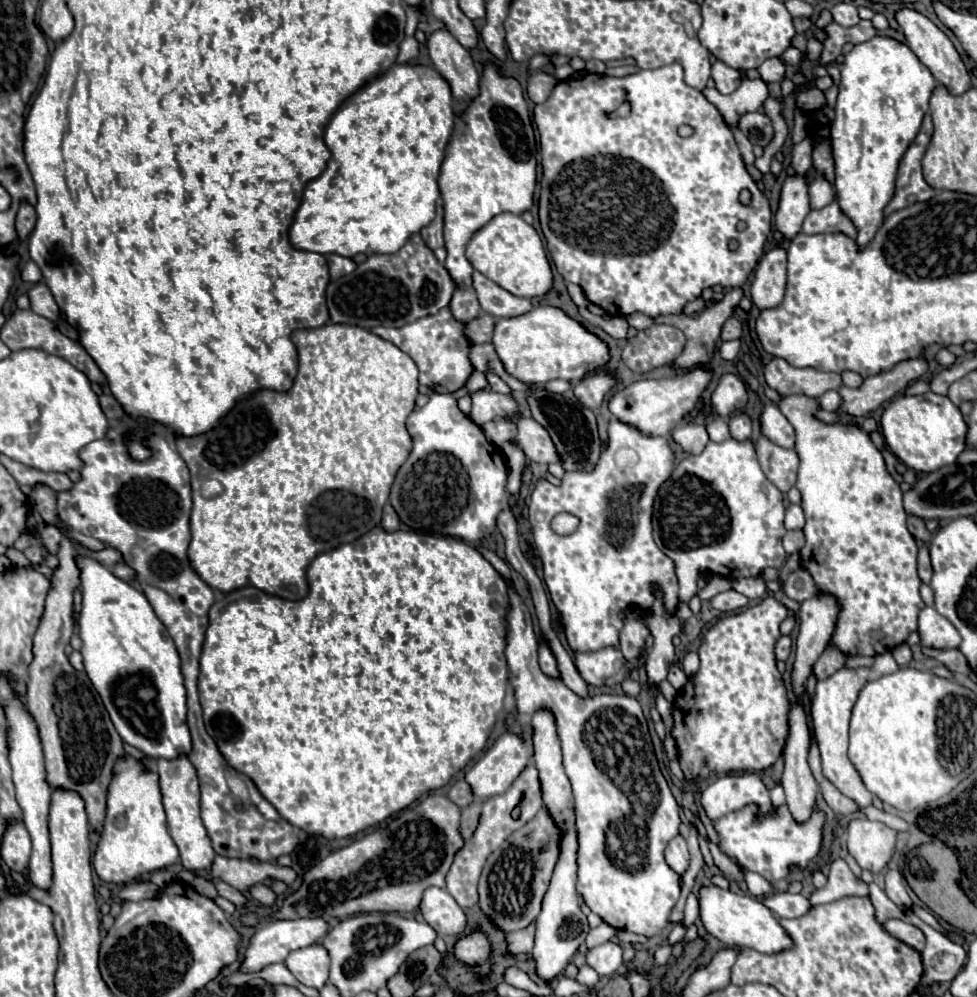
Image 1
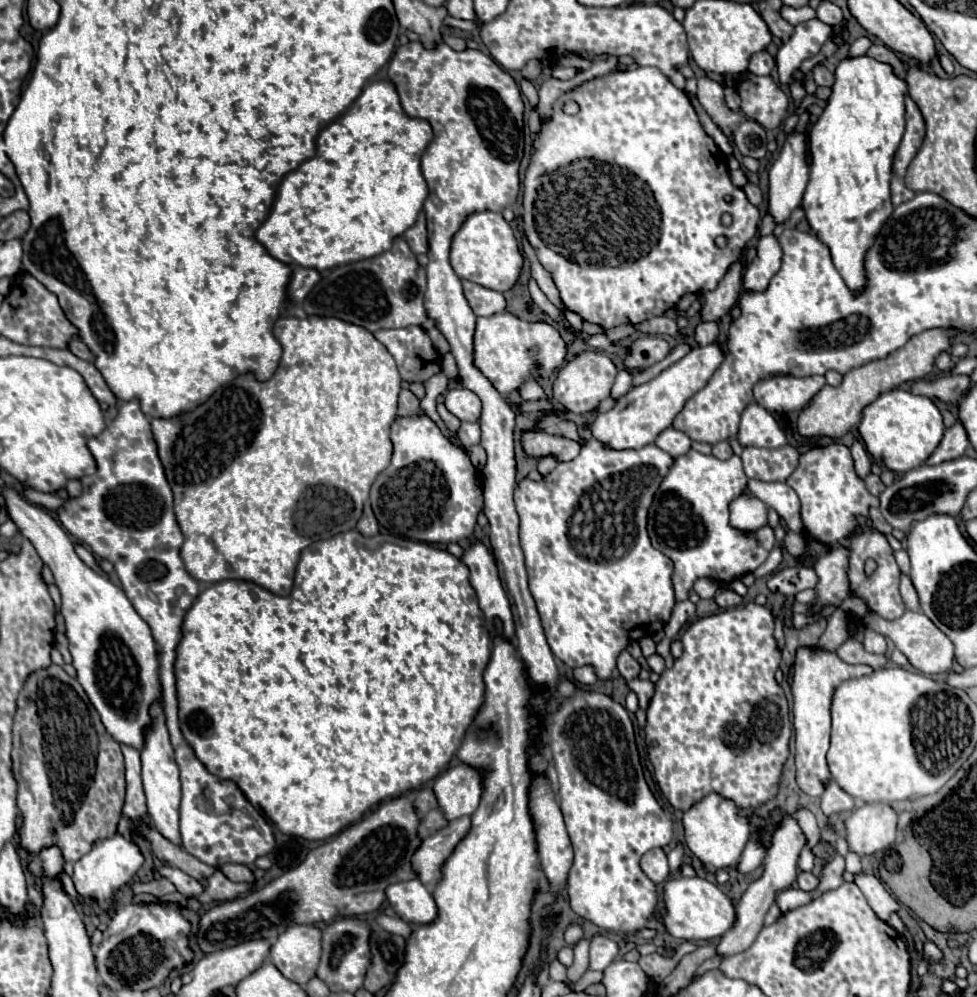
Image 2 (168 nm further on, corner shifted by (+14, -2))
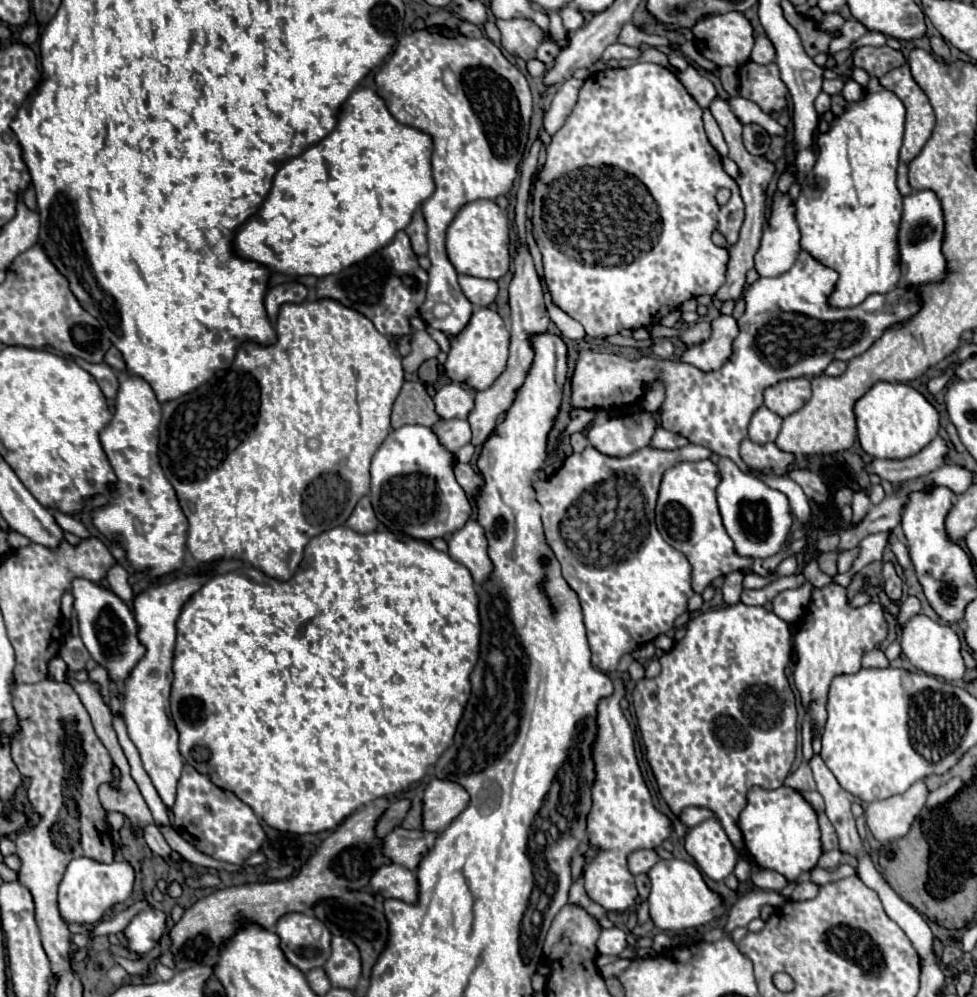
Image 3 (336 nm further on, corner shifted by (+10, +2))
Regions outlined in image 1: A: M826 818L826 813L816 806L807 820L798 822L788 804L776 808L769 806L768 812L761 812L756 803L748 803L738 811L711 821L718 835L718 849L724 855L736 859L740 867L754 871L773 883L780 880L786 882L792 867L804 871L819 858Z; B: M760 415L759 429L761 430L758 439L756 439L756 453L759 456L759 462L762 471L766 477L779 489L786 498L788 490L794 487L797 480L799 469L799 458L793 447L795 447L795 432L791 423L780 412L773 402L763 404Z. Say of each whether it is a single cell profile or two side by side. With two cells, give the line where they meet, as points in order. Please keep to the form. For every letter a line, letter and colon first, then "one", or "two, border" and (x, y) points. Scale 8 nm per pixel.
A: one
B: two, border (761, 431), (778, 445), (784, 448), (793, 448)

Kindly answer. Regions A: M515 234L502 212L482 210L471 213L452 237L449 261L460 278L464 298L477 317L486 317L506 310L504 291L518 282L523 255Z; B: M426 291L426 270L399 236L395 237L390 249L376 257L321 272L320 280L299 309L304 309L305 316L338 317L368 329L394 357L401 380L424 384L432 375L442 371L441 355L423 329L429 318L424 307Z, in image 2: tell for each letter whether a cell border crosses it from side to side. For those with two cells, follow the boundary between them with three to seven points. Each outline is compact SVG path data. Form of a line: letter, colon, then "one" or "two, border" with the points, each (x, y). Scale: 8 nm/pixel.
A: two, border (461, 280), (471, 280), (497, 290), (502, 294)
B: two, border (422, 326), (412, 324), (401, 328), (381, 328), (373, 333)

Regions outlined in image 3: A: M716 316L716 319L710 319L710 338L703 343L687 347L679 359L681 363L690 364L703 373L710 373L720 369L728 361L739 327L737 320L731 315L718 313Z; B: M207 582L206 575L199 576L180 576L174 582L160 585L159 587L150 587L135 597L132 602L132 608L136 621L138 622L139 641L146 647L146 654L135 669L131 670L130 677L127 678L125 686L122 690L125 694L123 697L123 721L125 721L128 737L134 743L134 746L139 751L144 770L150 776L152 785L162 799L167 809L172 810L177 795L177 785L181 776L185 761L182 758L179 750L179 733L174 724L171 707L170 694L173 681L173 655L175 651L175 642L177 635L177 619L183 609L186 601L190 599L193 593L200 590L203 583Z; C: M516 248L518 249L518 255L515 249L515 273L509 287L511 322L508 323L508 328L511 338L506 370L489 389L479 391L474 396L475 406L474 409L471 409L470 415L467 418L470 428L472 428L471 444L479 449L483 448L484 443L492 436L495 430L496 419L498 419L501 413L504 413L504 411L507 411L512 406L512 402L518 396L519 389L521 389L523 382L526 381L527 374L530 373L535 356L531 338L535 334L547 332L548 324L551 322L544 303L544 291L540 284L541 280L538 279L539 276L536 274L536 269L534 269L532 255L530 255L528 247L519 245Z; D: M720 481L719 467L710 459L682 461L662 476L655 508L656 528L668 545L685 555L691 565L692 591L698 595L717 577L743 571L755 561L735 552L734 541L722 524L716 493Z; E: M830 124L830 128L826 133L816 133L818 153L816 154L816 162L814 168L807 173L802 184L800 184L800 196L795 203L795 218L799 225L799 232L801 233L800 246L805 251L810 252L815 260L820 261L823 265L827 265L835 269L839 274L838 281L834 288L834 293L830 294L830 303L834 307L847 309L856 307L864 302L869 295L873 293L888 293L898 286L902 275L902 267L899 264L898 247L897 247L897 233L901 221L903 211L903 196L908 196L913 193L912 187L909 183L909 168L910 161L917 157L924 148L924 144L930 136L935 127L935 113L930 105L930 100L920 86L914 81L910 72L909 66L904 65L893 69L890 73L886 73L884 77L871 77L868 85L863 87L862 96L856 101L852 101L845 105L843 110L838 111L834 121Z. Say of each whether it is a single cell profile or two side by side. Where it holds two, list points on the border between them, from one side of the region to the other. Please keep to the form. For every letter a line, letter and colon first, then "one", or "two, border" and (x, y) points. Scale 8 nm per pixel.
A: one
B: one
C: one
D: one
E: two, border (879, 78), (879, 82), (893, 92), (905, 109), (896, 168), (896, 187), (902, 196)

